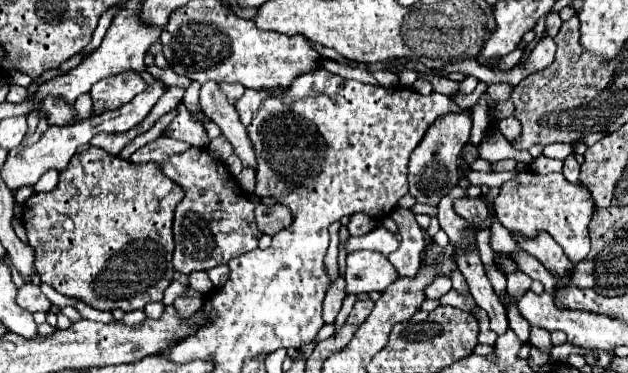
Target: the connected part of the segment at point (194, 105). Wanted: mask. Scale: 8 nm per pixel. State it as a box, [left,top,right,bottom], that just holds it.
[182,82,200,120]

